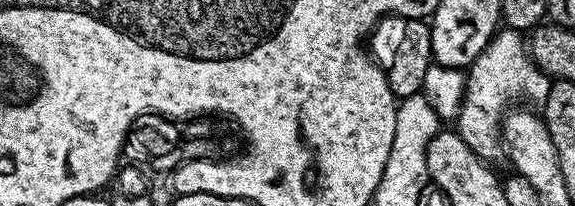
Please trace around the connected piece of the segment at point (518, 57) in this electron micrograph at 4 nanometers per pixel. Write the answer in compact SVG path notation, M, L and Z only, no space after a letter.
M506 27L500 28L491 38L481 55L469 66L465 78L466 93L453 125L459 137L469 143L472 151L491 163L501 153L501 122L505 110L512 104L510 101L524 93L529 100L542 103L546 101L553 81L532 61L524 34Z

